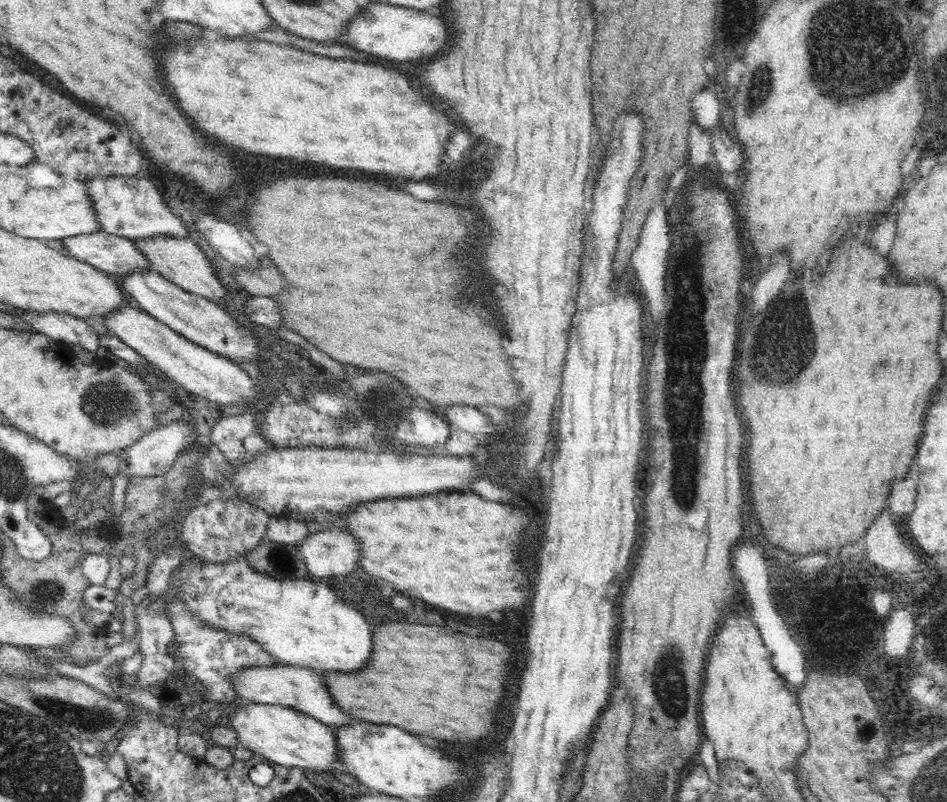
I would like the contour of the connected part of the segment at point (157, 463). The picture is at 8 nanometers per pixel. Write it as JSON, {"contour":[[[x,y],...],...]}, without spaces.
{"contour":[[[173,421],[165,426],[143,434],[133,445],[127,446],[120,454],[118,473],[125,474],[128,478],[132,476],[160,476],[170,470],[176,461],[180,451],[187,447],[189,442],[196,443],[197,428],[192,421]]]}

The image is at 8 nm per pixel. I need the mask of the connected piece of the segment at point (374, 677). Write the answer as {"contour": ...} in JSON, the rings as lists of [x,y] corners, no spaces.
{"contour":[[[386,622],[376,626],[372,634],[372,656],[364,668],[346,674],[321,674],[340,711],[352,718],[374,724],[394,724],[410,734],[428,734],[438,740],[478,742],[486,738],[490,730],[494,734],[494,720],[504,698],[504,682],[510,676],[508,662],[514,658],[514,652],[506,644],[486,638],[470,638],[442,626],[408,622]]]}

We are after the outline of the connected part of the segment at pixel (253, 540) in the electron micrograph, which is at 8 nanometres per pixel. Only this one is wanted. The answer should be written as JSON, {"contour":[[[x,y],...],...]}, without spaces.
{"contour":[[[223,498],[211,500],[206,504],[196,504],[190,507],[184,514],[182,522],[181,537],[184,546],[203,561],[225,563],[238,555],[248,554],[259,542],[266,537],[270,515],[261,508],[238,498]]]}

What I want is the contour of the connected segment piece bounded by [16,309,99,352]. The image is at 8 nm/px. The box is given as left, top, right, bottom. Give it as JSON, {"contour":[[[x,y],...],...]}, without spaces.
{"contour":[[[18,309],[16,314],[38,333],[48,335],[53,341],[77,345],[90,352],[96,352],[99,347],[99,335],[94,326],[78,317],[54,311],[40,313],[24,309]]]}

